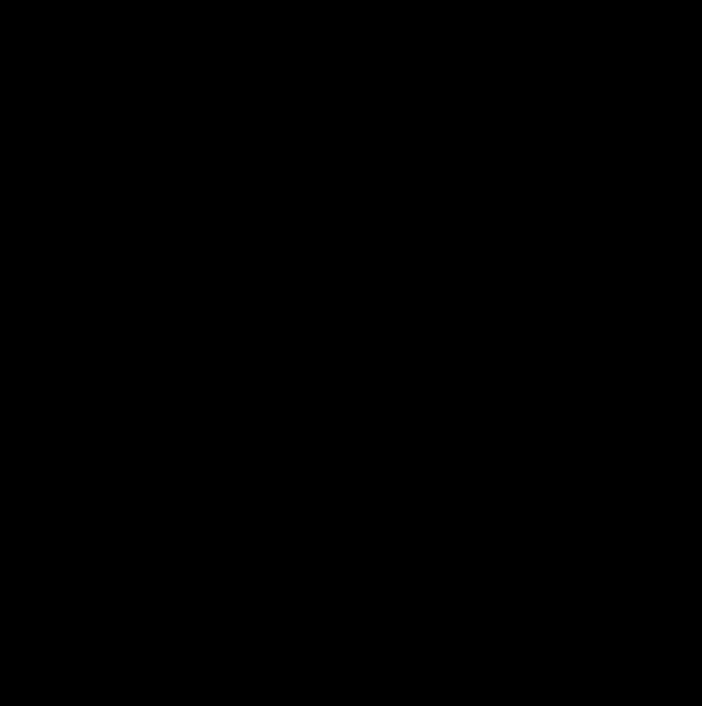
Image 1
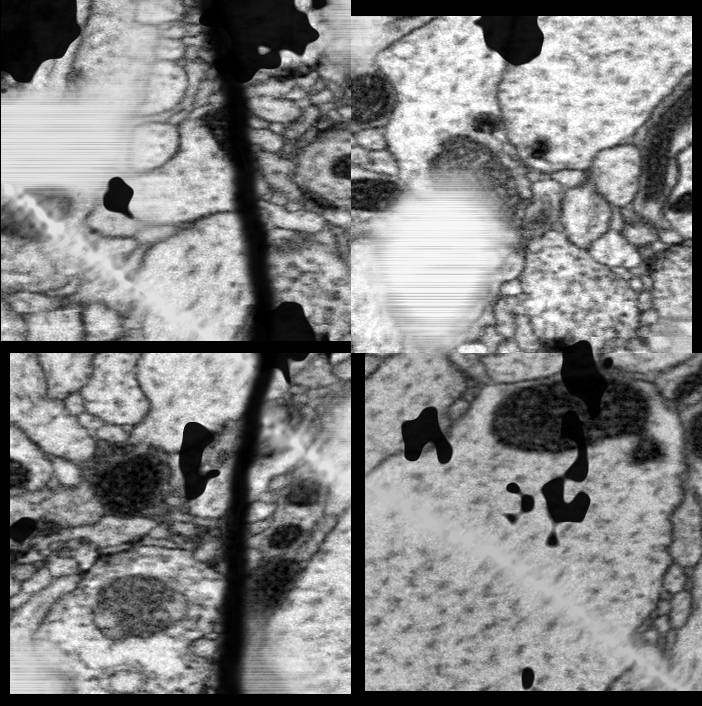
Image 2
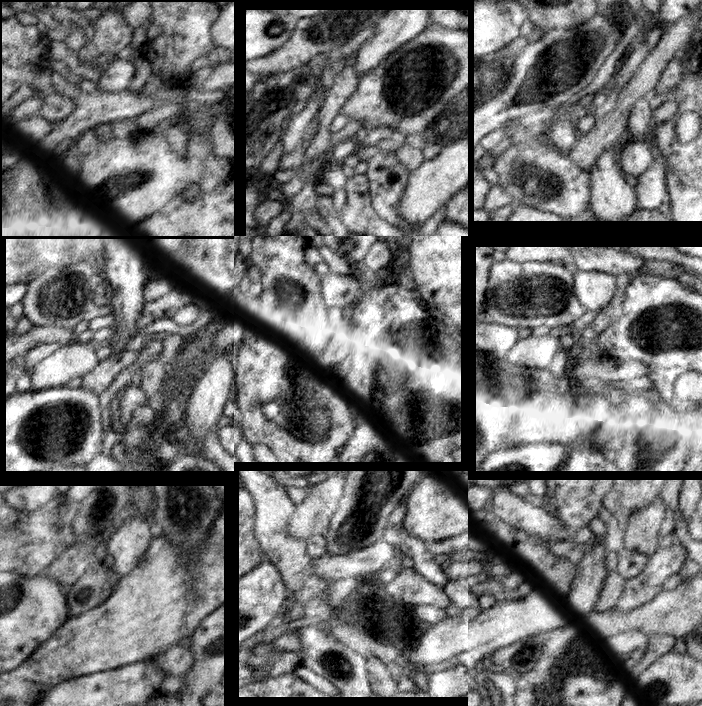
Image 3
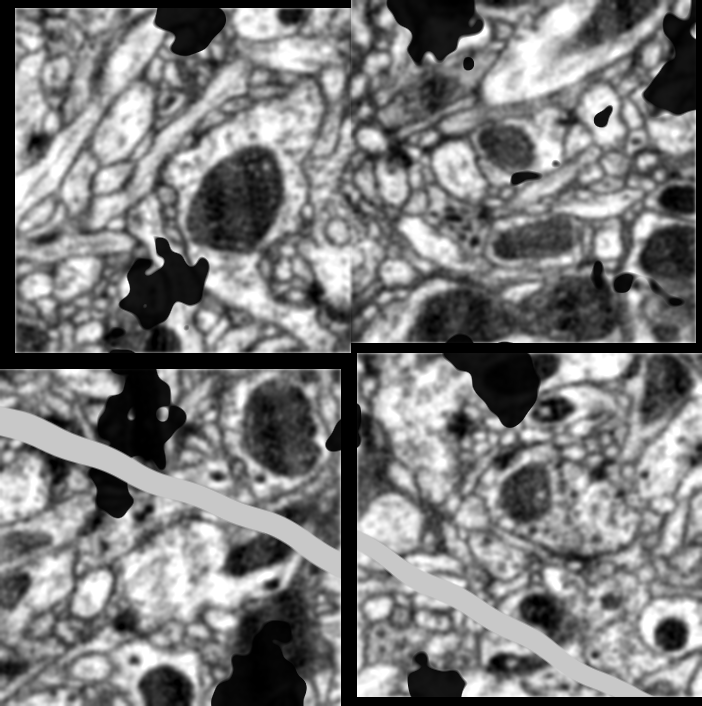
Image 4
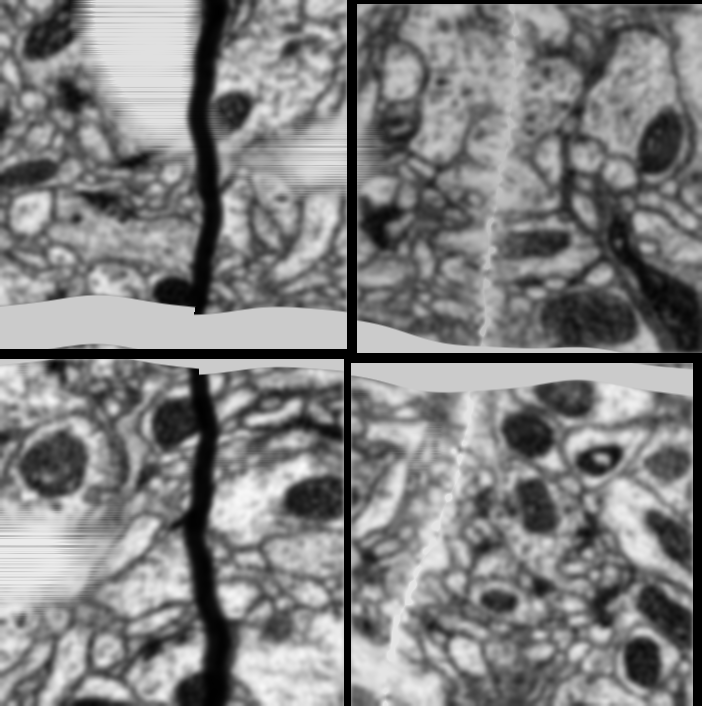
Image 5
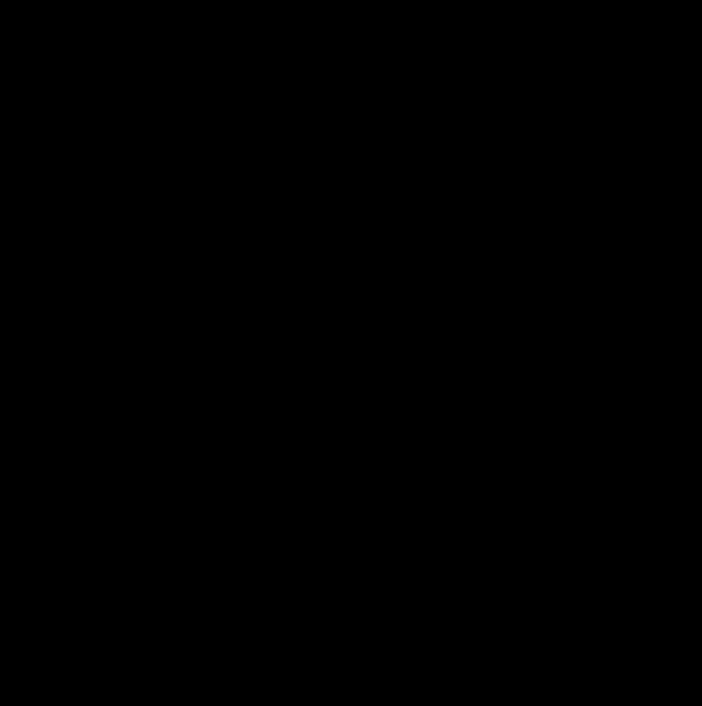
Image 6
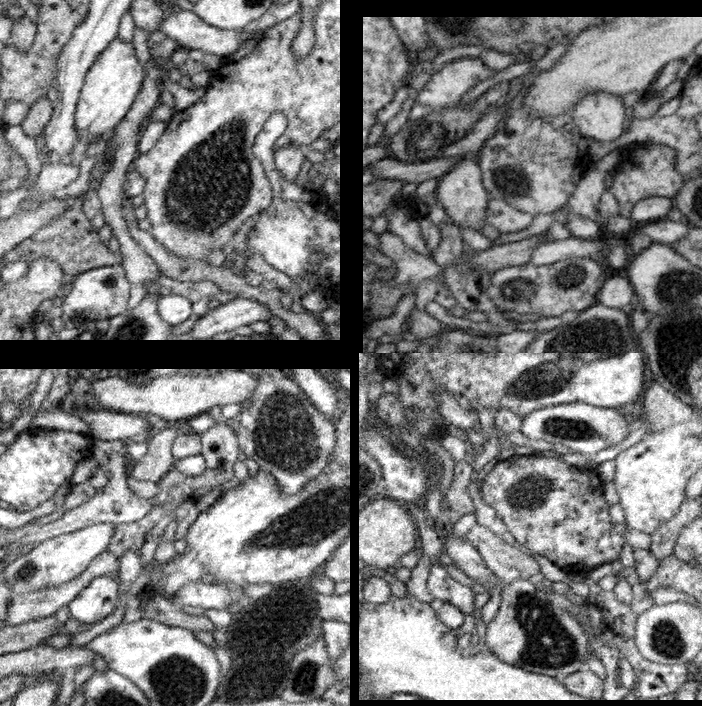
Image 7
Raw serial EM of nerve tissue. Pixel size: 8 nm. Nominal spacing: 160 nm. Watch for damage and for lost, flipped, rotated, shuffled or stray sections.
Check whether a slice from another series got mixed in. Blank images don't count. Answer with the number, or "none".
2

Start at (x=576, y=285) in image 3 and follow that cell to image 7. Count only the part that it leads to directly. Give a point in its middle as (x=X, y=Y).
(x=617, y=291)

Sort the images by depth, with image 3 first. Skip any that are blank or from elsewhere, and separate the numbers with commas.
3, 4, 7, 5

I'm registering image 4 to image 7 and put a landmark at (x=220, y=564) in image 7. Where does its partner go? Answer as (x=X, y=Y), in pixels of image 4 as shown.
(x=204, y=576)

